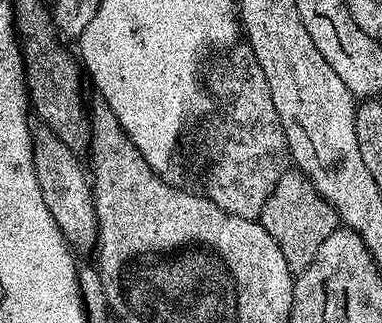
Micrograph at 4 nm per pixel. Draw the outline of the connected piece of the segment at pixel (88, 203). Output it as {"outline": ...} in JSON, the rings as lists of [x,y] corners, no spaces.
{"outline":[[[42,130],[39,133],[34,136],[34,150],[44,204],[48,206],[52,218],[56,218],[56,226],[60,226],[64,238],[79,253],[90,252],[93,248],[95,251],[100,240],[100,229],[91,177],[87,169],[85,172],[81,162],[74,157],[77,156],[75,149],[64,146],[64,142],[60,142],[60,138],[56,138],[51,132]]]}

